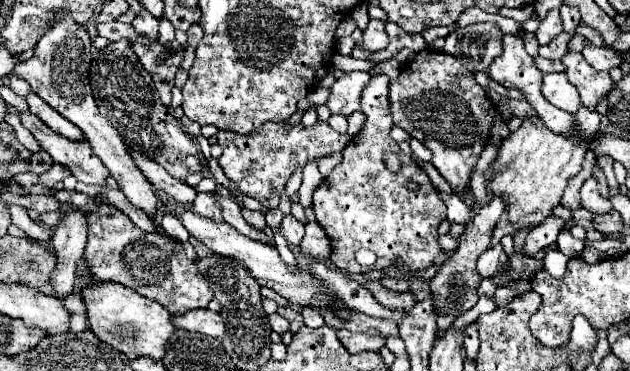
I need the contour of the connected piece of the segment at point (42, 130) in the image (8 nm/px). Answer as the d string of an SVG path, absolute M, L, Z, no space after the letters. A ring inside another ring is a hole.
M19 113L19 117L21 117L21 125L29 129L35 135L35 139L41 143L43 151L47 151L55 163L69 167L75 179L83 183L105 183L109 171L101 163L101 159L95 157L89 143L69 141L57 135L33 113Z

